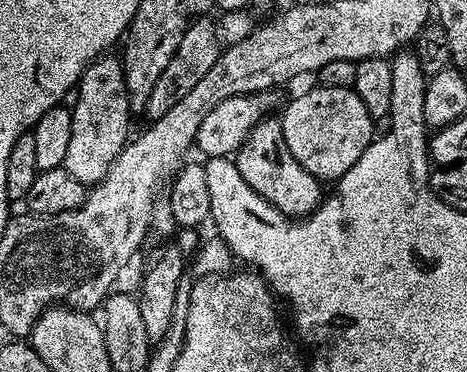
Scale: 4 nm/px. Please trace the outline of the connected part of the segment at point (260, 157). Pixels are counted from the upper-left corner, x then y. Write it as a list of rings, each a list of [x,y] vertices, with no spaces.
[[[270,115],[261,120],[237,149],[235,160],[243,183],[247,183],[251,191],[263,195],[263,199],[267,199],[267,203],[271,203],[283,215],[294,219],[307,217],[315,212],[323,200],[322,182],[311,175],[311,171],[304,169],[291,151],[287,151],[280,116]]]

